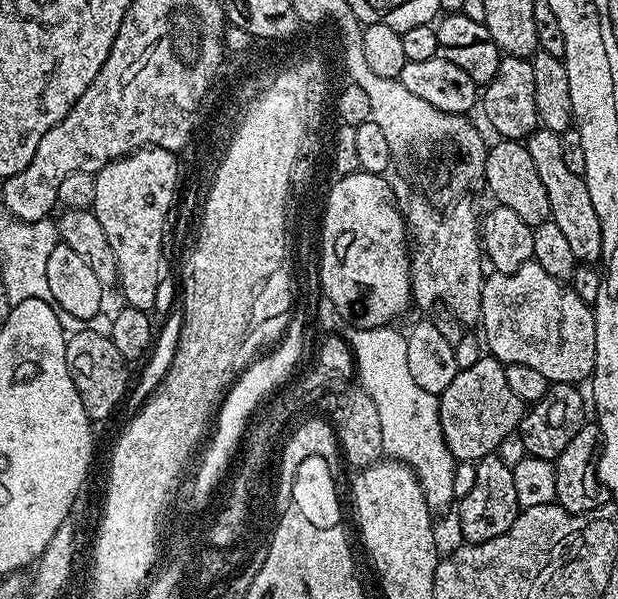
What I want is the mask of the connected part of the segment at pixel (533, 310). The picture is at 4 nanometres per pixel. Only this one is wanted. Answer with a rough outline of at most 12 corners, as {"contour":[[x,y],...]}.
{"contour":[[534,260],[480,292],[487,352],[587,382],[596,315]]}

